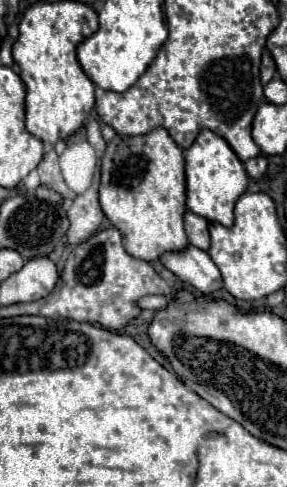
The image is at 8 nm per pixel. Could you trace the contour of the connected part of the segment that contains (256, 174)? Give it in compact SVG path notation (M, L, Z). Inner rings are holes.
M254 157L254 159L248 159L244 165L246 165L246 171L248 171L250 179L260 181L264 177L264 173L266 173L268 161L266 161L266 157Z

